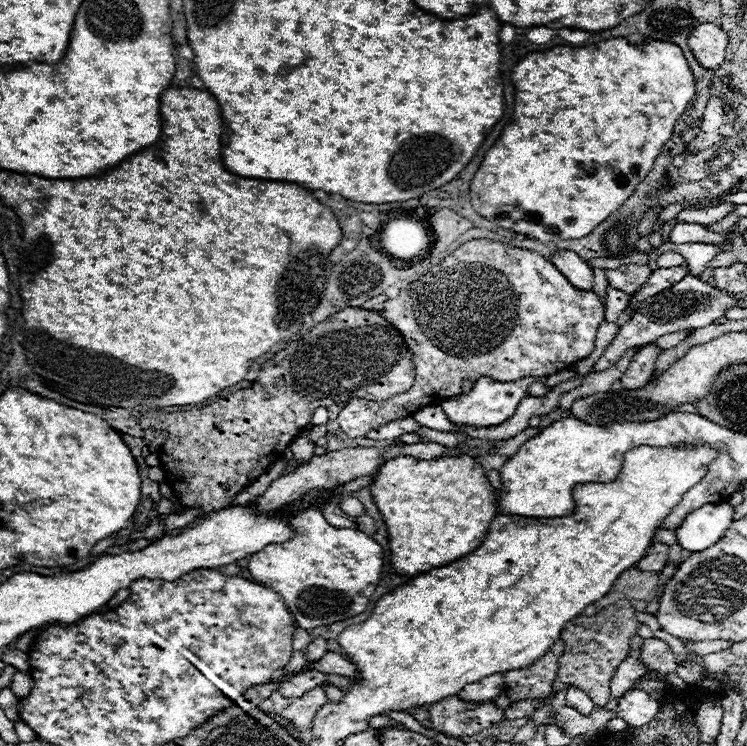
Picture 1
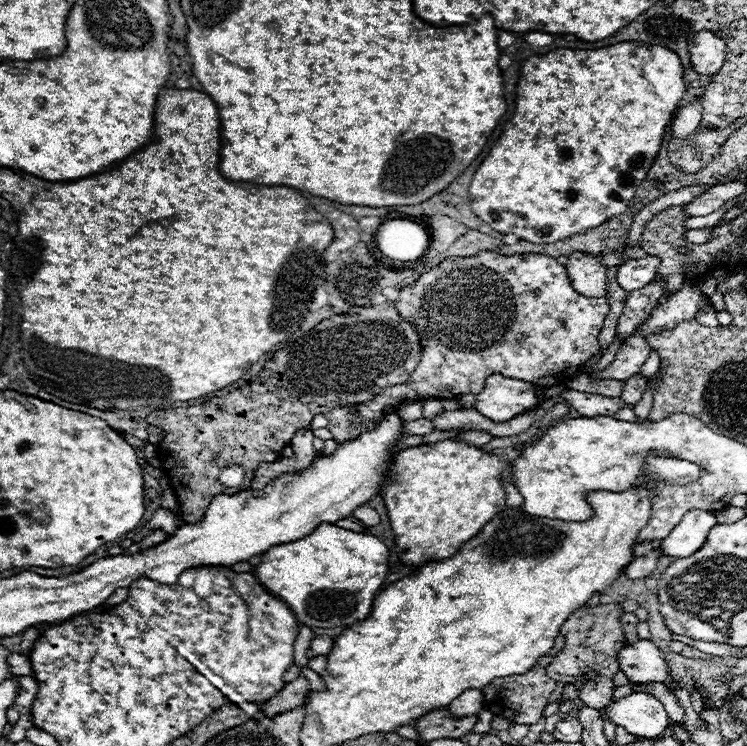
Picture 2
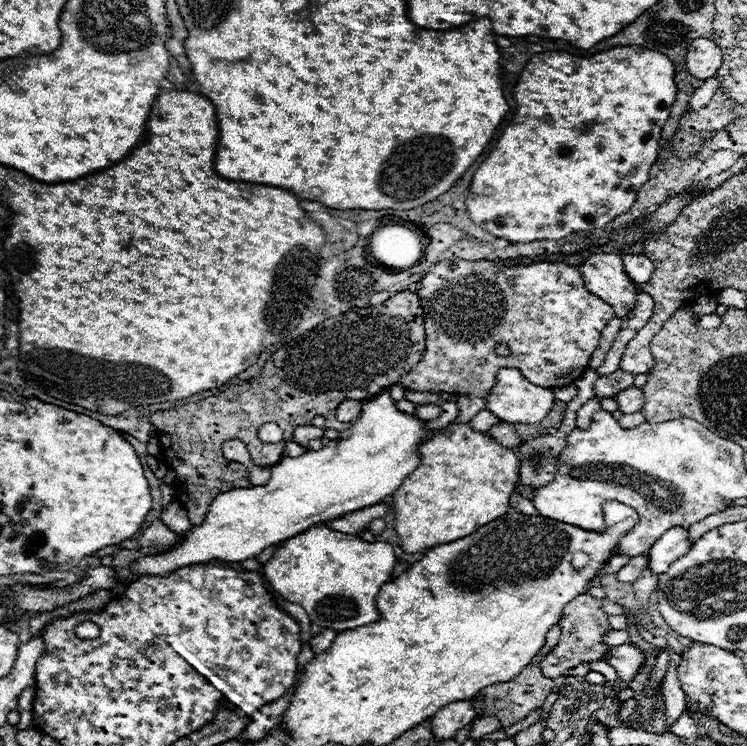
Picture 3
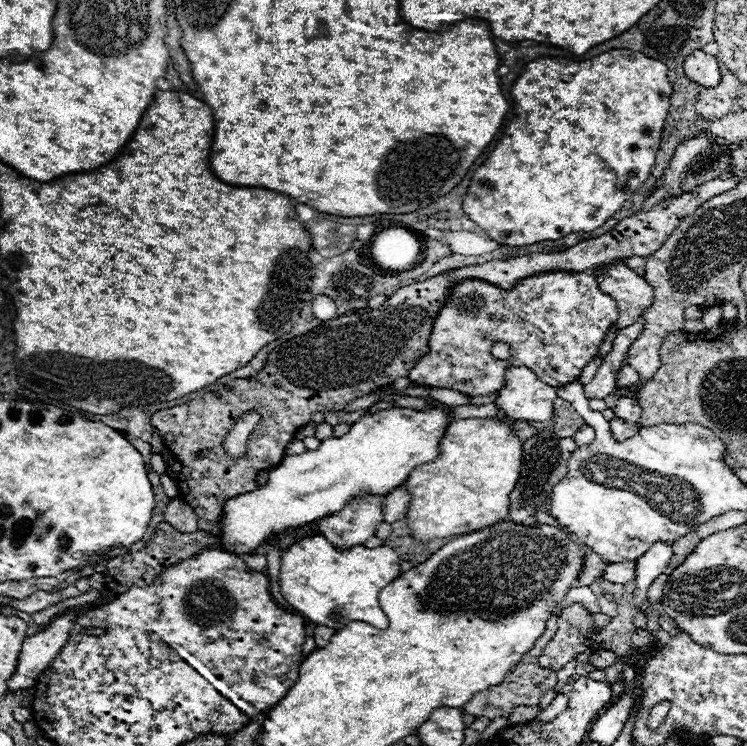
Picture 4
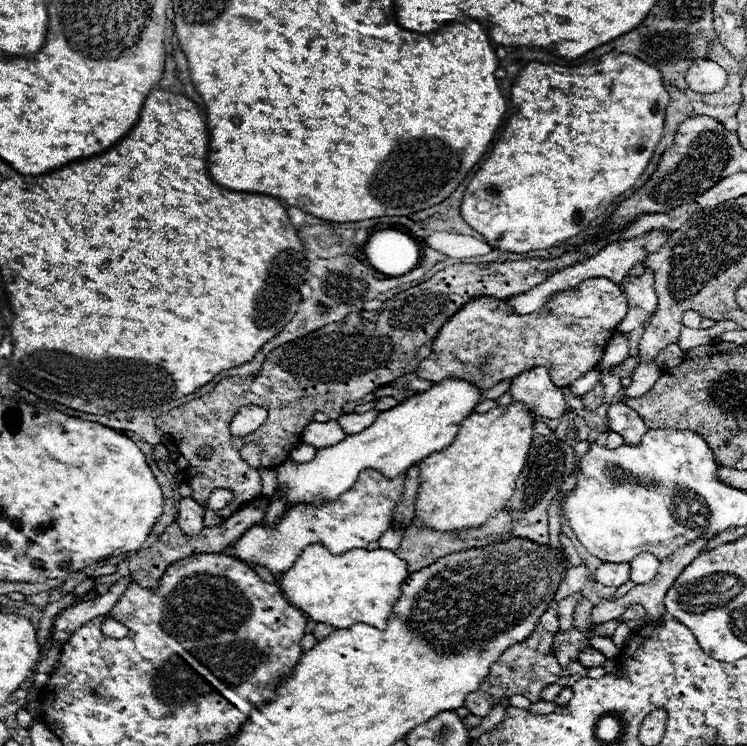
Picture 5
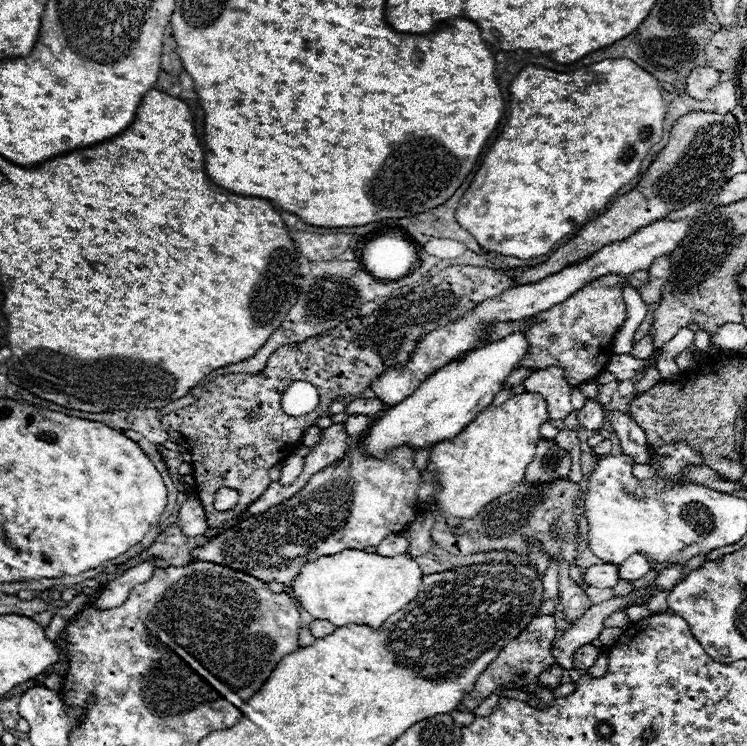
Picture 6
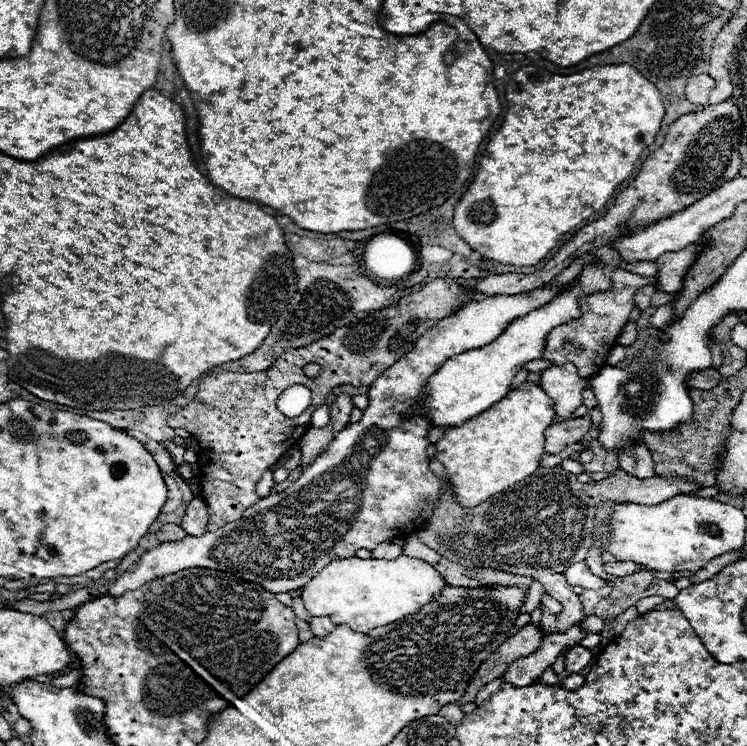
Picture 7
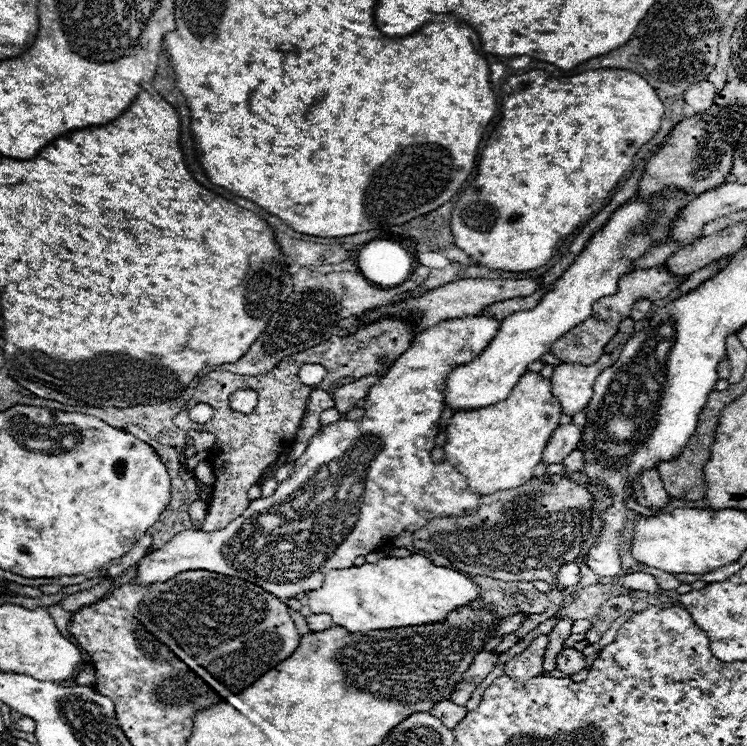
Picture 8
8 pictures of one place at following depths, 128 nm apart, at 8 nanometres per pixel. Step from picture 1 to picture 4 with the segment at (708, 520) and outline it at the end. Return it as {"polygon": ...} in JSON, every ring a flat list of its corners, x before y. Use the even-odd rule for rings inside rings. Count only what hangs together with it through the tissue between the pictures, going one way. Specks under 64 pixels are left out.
{"polygon":[[654,544,650,550,646,550,646,554,642,554,636,564,636,592,634,592,634,600,632,606,640,608,642,602,646,600,646,590,648,586,664,572,666,564,672,558,672,546,670,544]]}

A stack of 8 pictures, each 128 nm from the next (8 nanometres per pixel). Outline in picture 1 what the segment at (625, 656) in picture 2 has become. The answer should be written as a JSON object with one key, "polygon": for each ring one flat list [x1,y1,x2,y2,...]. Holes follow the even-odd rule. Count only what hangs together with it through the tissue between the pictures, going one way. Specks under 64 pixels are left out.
{"polygon":[[646,638,640,648,640,658,648,666,648,672,654,672,656,676,664,678,674,690,684,690,688,684,676,674,676,656,668,648,666,642,658,638]]}

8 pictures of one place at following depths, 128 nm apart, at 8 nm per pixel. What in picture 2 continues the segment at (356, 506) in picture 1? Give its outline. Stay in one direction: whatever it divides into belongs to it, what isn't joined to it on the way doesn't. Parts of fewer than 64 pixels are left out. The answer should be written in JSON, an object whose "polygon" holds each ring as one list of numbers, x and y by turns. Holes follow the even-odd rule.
{"polygon":[[360,506,360,508,356,508,356,510,352,512,352,516,358,518,360,522,364,522,366,526,376,526,376,524,380,524,380,516,378,516,378,512,372,510,372,508,368,508,368,506]]}

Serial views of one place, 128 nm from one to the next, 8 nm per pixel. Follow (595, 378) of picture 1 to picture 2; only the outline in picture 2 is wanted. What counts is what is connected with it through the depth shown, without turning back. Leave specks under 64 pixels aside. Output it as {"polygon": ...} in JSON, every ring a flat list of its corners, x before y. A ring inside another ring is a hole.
{"polygon":[[636,332,636,334,632,334,630,338,624,340,624,344,620,346,614,362,604,372,600,372,600,374,596,374,592,378,626,380,626,378,630,378,630,376,634,376,634,374,640,372,640,368,646,362,648,354,650,354,648,342,644,342,642,334]]}

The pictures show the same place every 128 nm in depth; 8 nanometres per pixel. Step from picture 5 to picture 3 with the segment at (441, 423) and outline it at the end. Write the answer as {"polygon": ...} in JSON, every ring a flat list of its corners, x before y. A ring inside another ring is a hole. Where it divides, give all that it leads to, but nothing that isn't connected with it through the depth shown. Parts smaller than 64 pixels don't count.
{"polygon":[[380,392,374,400,364,402,362,414,352,428,320,450,308,450,298,458,284,456,270,468,270,480,264,486,222,492,222,496,212,500,206,524,186,532,182,544,174,550,138,560,132,570,136,574,168,576,176,568,208,560,242,562,258,556,268,546,306,532,312,524,336,520,346,512,378,504,394,494,420,464,418,448,426,432,424,420,398,410,390,394]]}

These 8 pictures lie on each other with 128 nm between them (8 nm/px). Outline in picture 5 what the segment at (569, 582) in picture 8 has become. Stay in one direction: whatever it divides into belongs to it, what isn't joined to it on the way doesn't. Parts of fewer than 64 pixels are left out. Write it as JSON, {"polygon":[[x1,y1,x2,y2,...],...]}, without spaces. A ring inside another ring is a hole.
{"polygon":[[604,562,596,572,594,572,594,580,602,586,622,586,624,582,630,580,630,566,628,564,612,564,612,562]]}

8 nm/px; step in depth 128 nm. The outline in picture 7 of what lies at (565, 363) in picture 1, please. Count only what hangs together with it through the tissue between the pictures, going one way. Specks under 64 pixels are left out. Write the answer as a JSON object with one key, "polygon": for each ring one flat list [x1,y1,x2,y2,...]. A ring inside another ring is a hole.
{"polygon":[[620,268,614,270,612,288,608,292,598,292,598,294,582,298,582,316,578,320,570,320,570,322,562,324,560,328,554,328,554,332,548,334,542,358,550,360,552,364,558,364,558,366,564,362,572,362,578,368,578,374,582,378,594,376,598,370,604,368,602,362,606,360,606,354,616,344,616,338,618,338,620,330,624,328,624,324,630,320,636,292,640,288,644,288,646,284,658,286,656,278,632,274,632,272,626,272],[578,362,590,362,590,364,578,364]]}

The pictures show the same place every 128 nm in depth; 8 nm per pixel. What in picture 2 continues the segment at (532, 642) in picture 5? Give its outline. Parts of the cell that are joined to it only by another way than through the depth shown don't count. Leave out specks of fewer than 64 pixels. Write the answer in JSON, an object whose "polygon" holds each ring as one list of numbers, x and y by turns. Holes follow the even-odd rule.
{"polygon":[[558,634,558,640,554,640,554,648,550,648,550,652,546,652,546,656,542,656,542,660,538,660,538,664,534,664,534,668,522,676,506,676,506,678,498,678,494,680,494,684,488,684,486,688,482,688,484,692,484,708,490,710,496,716,508,718,516,724,536,724,542,718,542,712,548,704,548,696,554,692,556,682,552,678,546,676,546,666,550,664,550,660,562,650,564,646,564,636]]}

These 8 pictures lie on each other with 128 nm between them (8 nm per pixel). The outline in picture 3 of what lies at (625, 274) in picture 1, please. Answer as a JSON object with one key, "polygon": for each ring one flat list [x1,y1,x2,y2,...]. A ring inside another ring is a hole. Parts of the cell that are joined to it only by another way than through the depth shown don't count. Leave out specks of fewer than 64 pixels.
{"polygon":[[624,254,622,256,624,260,624,270,626,274,632,278,632,282,636,282,638,286,644,284,650,274,652,274,652,262,646,258,646,256,634,256,634,254]]}

